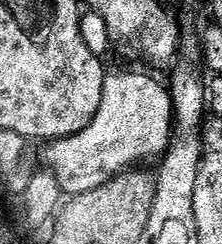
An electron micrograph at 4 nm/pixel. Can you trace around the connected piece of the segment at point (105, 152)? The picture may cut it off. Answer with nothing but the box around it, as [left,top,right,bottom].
[46,73,176,196]

